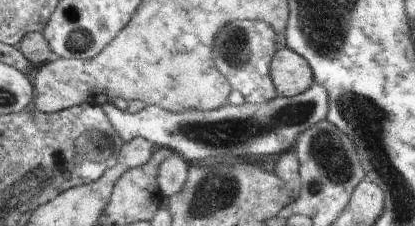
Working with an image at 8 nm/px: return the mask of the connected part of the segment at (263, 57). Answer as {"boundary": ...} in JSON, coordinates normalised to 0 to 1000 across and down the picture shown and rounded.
{"boundary":[[[566,84],[547,102],[508,208],[518,296],[547,350],[554,403],[581,407],[590,456],[610,465],[643,456],[670,425],[651,341],[651,283],[667,221],[667,155],[658,119],[624,84]]]}

